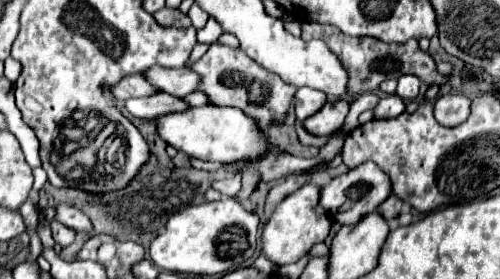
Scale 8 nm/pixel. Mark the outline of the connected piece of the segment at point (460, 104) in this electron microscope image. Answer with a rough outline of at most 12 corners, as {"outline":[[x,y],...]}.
{"outline":[[442,95],[434,117],[444,127],[456,127],[470,115],[470,99]]}

